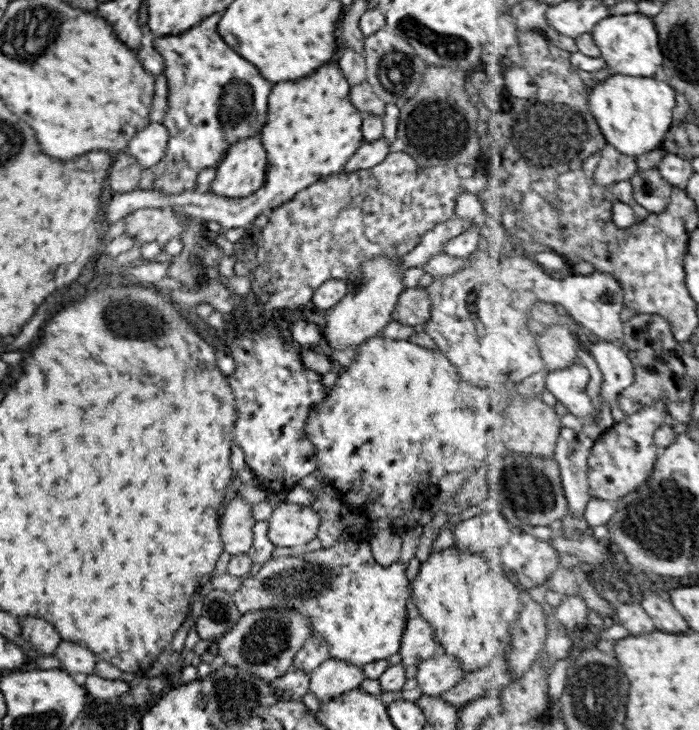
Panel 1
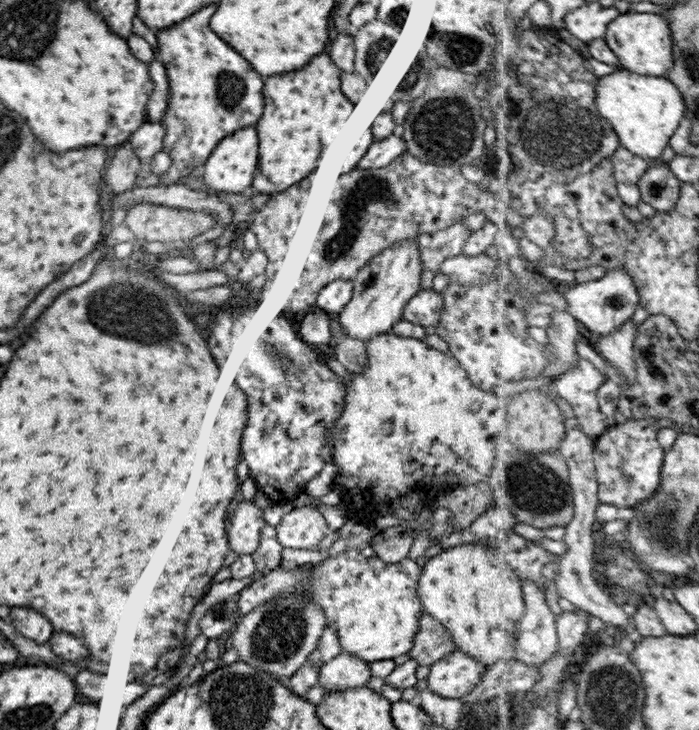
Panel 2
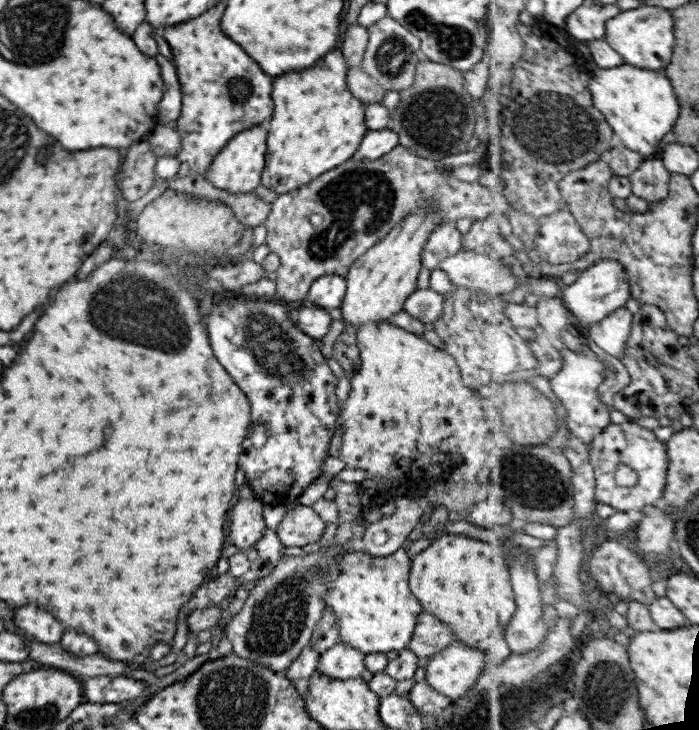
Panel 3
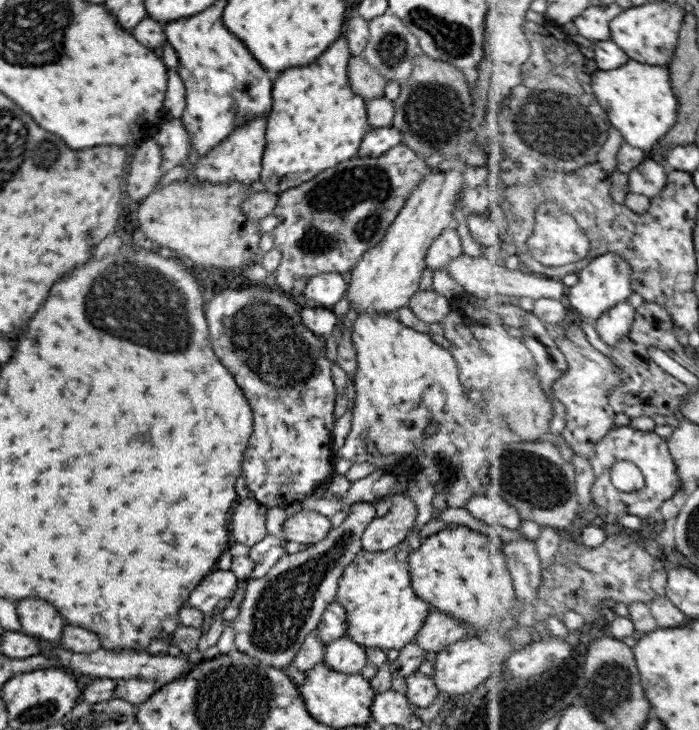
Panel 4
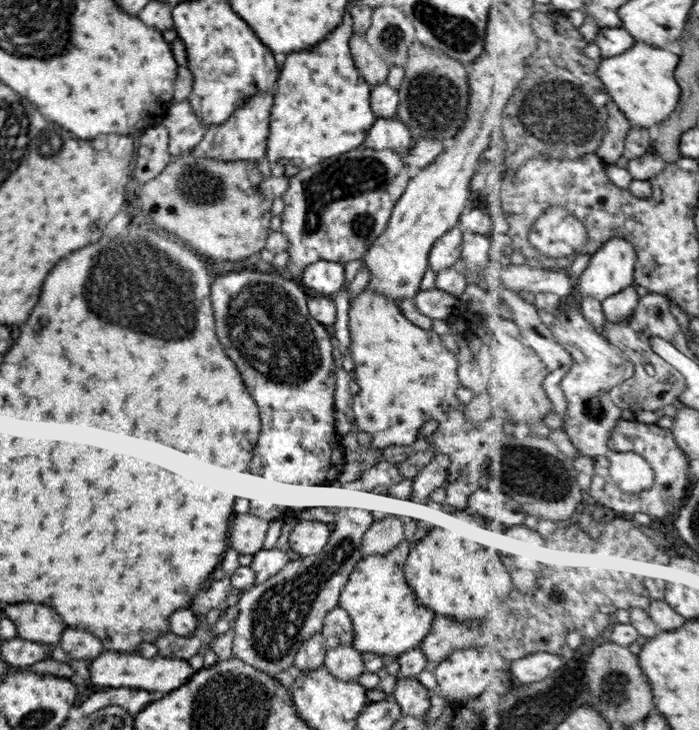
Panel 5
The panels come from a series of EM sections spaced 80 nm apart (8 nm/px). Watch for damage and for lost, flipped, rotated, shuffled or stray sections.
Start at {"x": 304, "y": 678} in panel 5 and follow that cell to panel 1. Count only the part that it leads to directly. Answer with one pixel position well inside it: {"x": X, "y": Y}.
{"x": 355, "y": 718}

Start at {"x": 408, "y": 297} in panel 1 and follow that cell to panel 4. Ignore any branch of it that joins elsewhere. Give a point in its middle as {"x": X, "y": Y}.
{"x": 427, "y": 306}

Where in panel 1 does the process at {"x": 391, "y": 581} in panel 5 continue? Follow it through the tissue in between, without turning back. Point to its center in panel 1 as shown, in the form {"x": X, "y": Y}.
{"x": 359, "y": 609}

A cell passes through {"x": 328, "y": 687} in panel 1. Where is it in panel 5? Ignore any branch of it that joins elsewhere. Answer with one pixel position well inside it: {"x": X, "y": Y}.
{"x": 343, "y": 663}

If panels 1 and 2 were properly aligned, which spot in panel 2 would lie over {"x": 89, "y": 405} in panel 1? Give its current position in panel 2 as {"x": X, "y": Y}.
{"x": 83, "y": 402}

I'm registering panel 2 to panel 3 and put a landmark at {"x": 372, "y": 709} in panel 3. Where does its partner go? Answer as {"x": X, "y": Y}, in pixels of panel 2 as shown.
{"x": 379, "y": 712}

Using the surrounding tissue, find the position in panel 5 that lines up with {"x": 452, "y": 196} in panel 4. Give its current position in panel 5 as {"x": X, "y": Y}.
{"x": 453, "y": 192}

